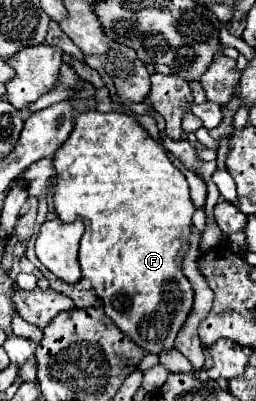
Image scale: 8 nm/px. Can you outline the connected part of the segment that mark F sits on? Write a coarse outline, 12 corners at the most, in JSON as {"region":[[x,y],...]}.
{"region":[[82,113],[54,211],[144,351],[194,301],[186,177],[130,115]]}

